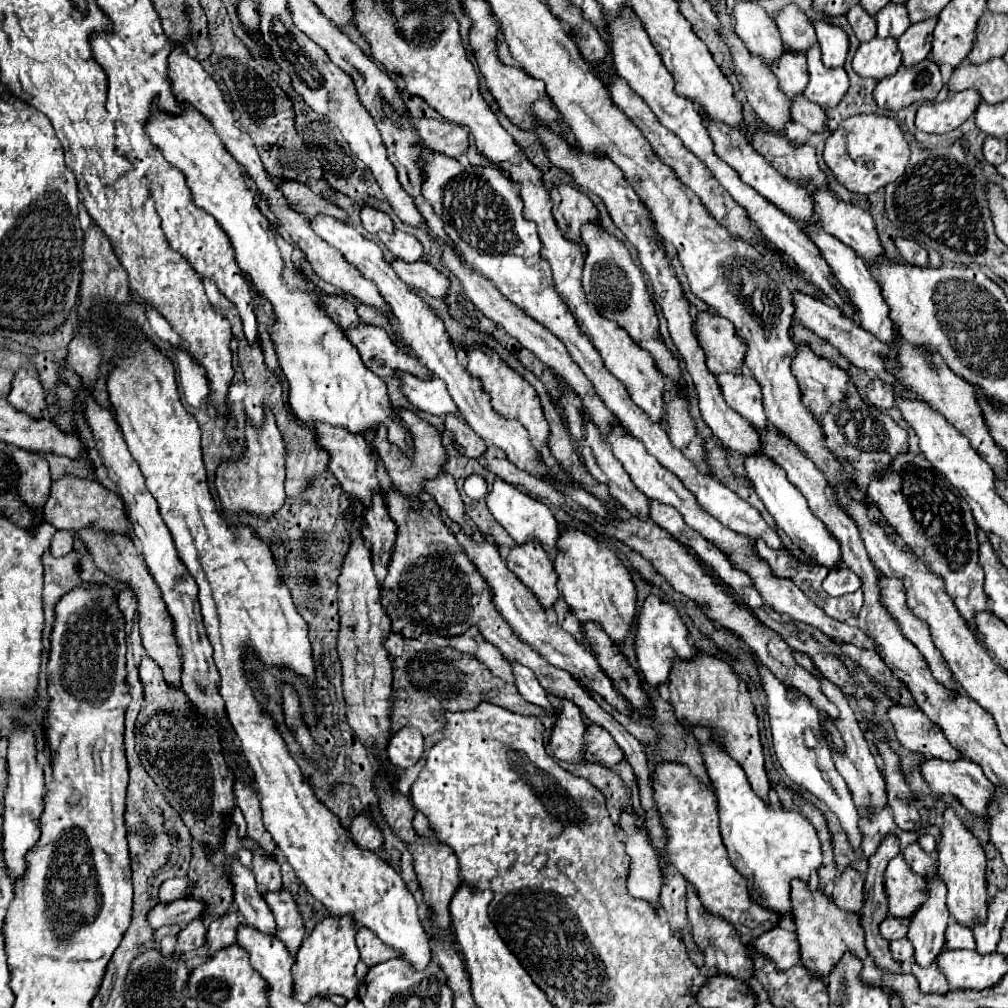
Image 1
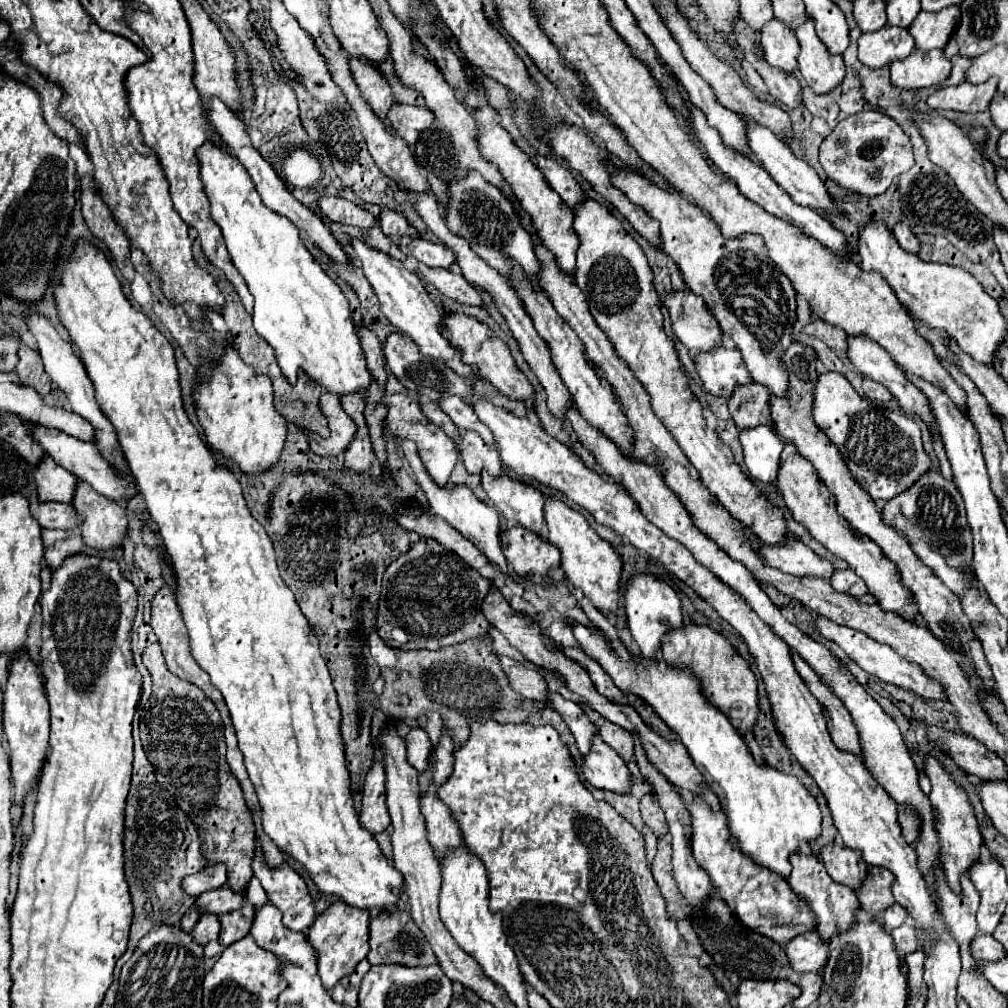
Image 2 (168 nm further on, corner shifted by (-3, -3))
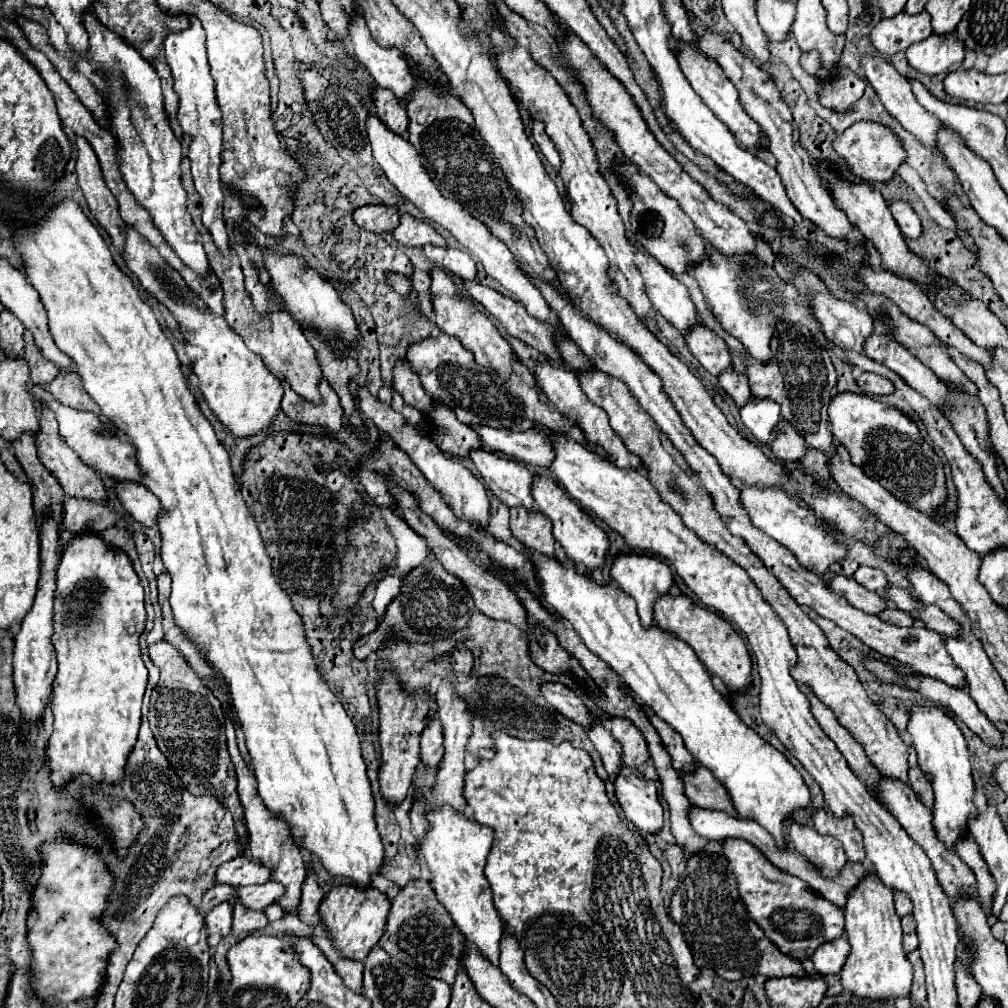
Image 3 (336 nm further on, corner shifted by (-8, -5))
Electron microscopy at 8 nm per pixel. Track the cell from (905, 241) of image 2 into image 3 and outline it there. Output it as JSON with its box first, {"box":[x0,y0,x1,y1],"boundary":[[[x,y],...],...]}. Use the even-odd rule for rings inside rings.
{"box":[890,201,920,239],"boundary":[[[894,201],[894,203],[890,203],[890,211],[892,211],[900,231],[906,237],[910,237],[910,239],[920,237],[920,219],[918,219],[918,215],[914,213],[914,209],[908,203]]]}

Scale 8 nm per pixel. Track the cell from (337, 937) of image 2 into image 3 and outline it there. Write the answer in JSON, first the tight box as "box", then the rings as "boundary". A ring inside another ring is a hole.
{"box":[320,885,390,961],"boundary":[[[336,885],[320,903],[320,917],[326,929],[330,929],[330,941],[336,945],[336,949],[342,951],[344,957],[354,961],[362,961],[370,953],[370,949],[378,945],[386,927],[388,913],[390,899],[386,897],[386,893],[380,893],[374,887],[364,887],[364,891],[360,891],[360,887],[356,885]]]}

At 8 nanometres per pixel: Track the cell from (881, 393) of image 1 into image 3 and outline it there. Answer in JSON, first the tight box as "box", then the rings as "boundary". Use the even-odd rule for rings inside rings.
{"box":[856,371,894,395],"boundary":[[[862,371],[856,375],[856,383],[860,387],[862,393],[866,395],[890,395],[894,391],[894,385],[890,379],[882,377],[882,375],[876,375],[876,373],[868,373],[868,371]]]}

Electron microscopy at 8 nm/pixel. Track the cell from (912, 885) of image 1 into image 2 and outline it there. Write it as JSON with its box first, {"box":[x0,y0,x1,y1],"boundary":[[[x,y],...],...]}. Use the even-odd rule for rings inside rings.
{"box":[857,867,895,917],"boundary":[[[873,867],[873,871],[865,877],[857,897],[861,901],[861,907],[871,917],[879,917],[879,913],[895,905],[895,897],[891,893],[891,881],[895,881],[893,873],[883,867]]]}

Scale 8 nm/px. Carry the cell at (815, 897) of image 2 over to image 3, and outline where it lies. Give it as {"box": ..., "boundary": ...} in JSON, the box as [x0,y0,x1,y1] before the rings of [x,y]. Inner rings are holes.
{"box":[790,823,846,875],"boundary":[[[792,823],[790,841],[794,849],[804,853],[816,867],[822,869],[824,875],[838,875],[842,865],[846,863],[846,855],[840,847],[840,841],[832,837],[822,837],[808,825]]]}

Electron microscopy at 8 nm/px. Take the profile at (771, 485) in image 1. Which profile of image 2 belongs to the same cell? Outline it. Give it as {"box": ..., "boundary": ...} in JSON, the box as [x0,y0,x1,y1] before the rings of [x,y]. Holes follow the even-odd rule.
{"box":[739,425,783,487],"boundary":[[[765,425],[741,431],[739,439],[751,479],[775,487],[781,469],[783,439]]]}

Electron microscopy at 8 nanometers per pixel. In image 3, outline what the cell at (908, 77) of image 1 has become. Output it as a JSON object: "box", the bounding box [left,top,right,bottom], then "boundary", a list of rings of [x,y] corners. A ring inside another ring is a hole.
{"box":[906,35,964,75],"boundary":[[[930,35],[920,43],[914,43],[906,51],[908,63],[920,73],[936,75],[942,71],[950,71],[954,63],[964,61],[964,43],[952,35]]]}

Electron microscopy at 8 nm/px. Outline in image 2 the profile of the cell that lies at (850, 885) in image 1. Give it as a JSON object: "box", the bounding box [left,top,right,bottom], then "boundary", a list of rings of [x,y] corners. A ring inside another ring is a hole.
{"box":[821,843,867,891],"boundary":[[[833,843],[821,849],[821,859],[833,881],[849,887],[851,891],[859,891],[863,879],[867,877],[867,863],[861,859],[859,851],[849,847],[837,847]]]}

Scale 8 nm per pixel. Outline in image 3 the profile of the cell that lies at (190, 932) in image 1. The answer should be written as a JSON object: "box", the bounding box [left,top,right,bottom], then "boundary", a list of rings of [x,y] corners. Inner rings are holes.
{"box":[206,903,232,937],"boundary":[[[220,903],[206,915],[206,931],[208,935],[222,935],[226,937],[232,931],[232,905]]]}

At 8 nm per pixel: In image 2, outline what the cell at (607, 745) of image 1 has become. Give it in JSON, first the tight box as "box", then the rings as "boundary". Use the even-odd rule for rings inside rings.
{"box":[599,721,633,763],"boundary":[[[605,721],[603,727],[599,729],[599,735],[607,745],[615,749],[615,753],[619,753],[619,757],[623,757],[625,763],[633,759],[633,737],[625,729],[617,727],[611,721]]]}

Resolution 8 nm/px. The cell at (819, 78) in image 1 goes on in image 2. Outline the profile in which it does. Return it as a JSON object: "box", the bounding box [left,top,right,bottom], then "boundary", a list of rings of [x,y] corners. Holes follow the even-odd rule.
{"box":[795,17,845,93],"boundary":[[[809,17],[805,25],[795,31],[801,53],[799,53],[799,71],[807,85],[815,93],[831,93],[845,79],[845,63],[841,55],[831,55],[827,47],[815,33],[813,19]]]}

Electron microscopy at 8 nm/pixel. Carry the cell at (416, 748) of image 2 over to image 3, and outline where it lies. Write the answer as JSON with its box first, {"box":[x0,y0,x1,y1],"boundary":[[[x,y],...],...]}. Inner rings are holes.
{"box":[420,719,444,767],"boundary":[[[432,719],[428,721],[426,729],[422,731],[420,737],[420,757],[422,763],[428,767],[436,767],[440,765],[442,757],[444,757],[444,735],[442,735],[442,727],[440,727],[440,719]]]}

